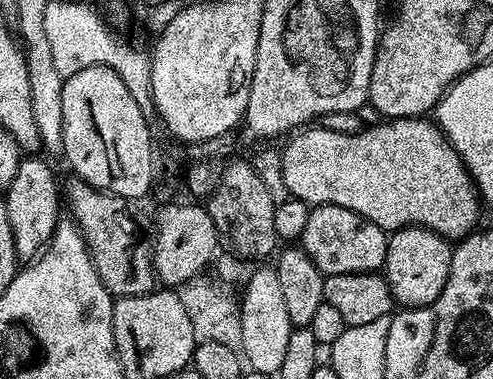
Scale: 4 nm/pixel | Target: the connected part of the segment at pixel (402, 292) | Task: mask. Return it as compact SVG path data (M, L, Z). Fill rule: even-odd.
M406 226L393 231L386 244L384 277L395 303L402 308L427 306L435 302L448 284L454 251L451 243L426 226Z

